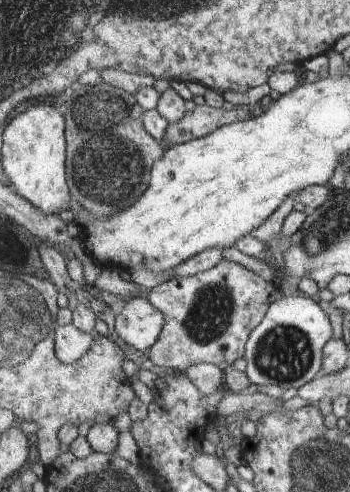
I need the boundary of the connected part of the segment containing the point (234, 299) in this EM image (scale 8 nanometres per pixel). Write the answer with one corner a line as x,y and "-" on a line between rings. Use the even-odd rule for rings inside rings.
221,259
217,265
197,275
169,279
148,292
147,297
165,315
163,331
157,343
150,348
148,358
154,365
165,367
169,372
187,372
191,365
203,362
229,369
237,359
245,358
250,335
263,323
272,303
284,298
278,284
265,281
255,271
229,259

